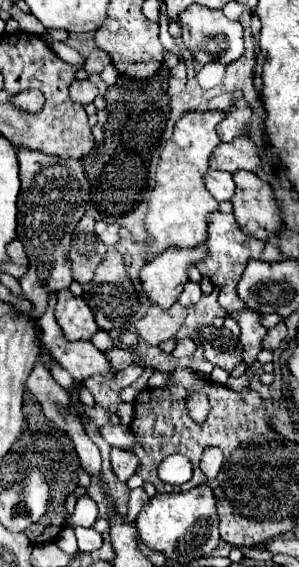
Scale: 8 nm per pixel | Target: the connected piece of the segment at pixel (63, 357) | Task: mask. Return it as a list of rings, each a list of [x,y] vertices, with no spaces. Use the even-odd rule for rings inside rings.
[[[48,310],[42,320],[42,344],[50,350],[54,360],[66,368],[72,378],[80,384],[86,382],[92,374],[100,374],[108,380],[114,378],[112,368],[108,364],[108,358],[104,352],[100,352],[92,342],[80,340],[80,342],[68,342],[60,330],[60,326],[54,320],[54,312]]]

